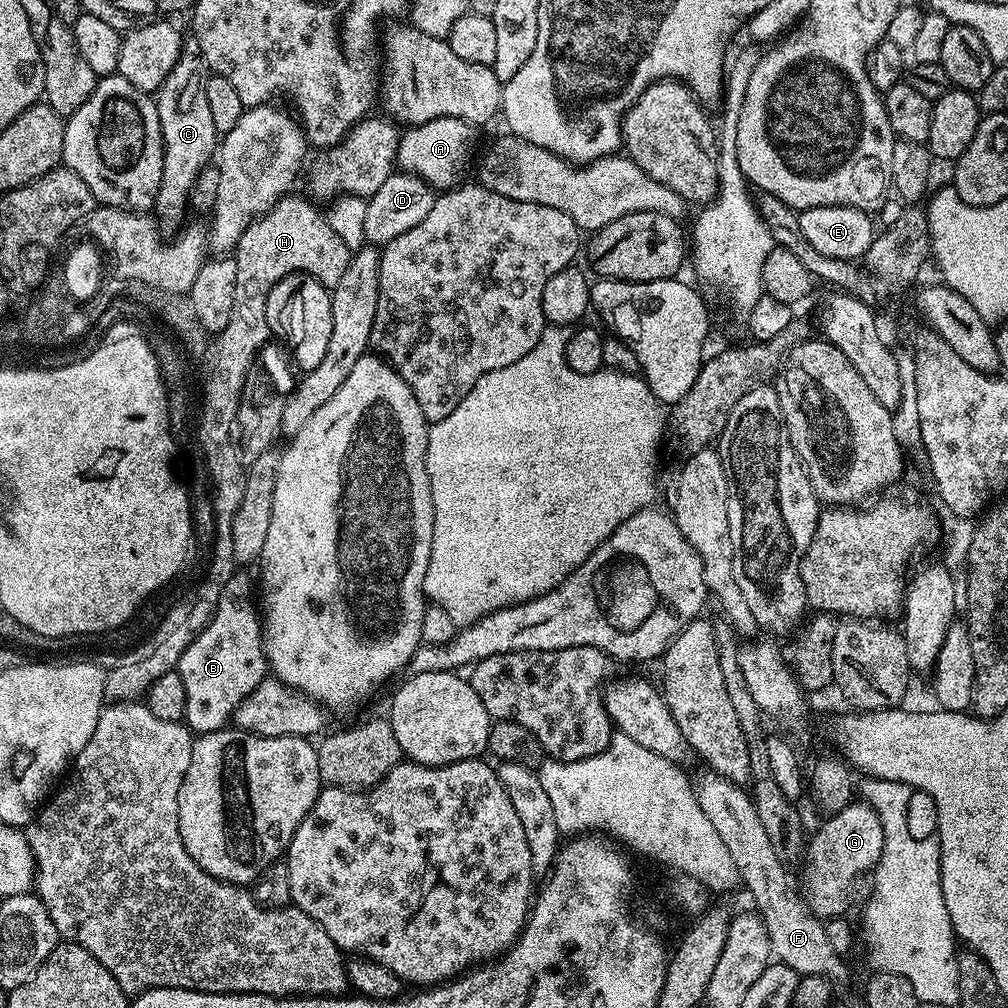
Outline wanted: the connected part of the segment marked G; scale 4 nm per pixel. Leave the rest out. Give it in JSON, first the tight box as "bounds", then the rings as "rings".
{"bounds":[800,802,884,918],"rings":[[[853,802],[837,813],[829,815],[825,824],[811,834],[803,849],[804,873],[800,880],[804,883],[802,895],[815,916],[840,918],[848,908],[848,891],[859,878],[860,872],[871,873],[880,861],[884,835],[882,822],[870,805]]]}

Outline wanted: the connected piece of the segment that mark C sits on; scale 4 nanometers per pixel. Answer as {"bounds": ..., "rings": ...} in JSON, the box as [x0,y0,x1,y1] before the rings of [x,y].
{"bounds":[154,42,218,234],"rings":[[[188,42],[185,43],[178,62],[174,62],[174,70],[154,93],[164,143],[162,182],[158,186],[154,215],[159,227],[168,234],[175,233],[185,223],[184,215],[189,215],[190,212],[188,199],[194,186],[194,178],[198,178],[202,169],[213,163],[218,152],[218,133],[206,99],[209,75],[208,65],[204,62],[200,48],[194,42]]]}

